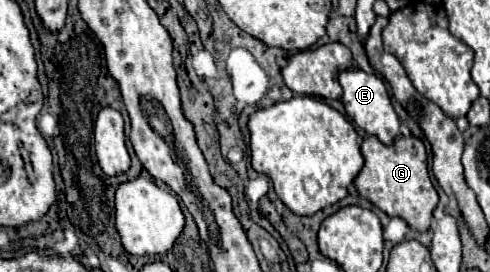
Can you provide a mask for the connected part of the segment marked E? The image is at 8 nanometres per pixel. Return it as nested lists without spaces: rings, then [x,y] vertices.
[[[351,68],[351,70],[343,70],[339,74],[339,84],[343,88],[343,96],[341,96],[341,102],[345,106],[345,112],[347,116],[361,128],[365,130],[367,134],[373,134],[377,136],[383,144],[391,144],[393,138],[399,134],[399,118],[391,106],[391,100],[389,100],[389,92],[387,92],[387,86],[385,82],[375,76],[375,74],[367,74],[359,68]]]

